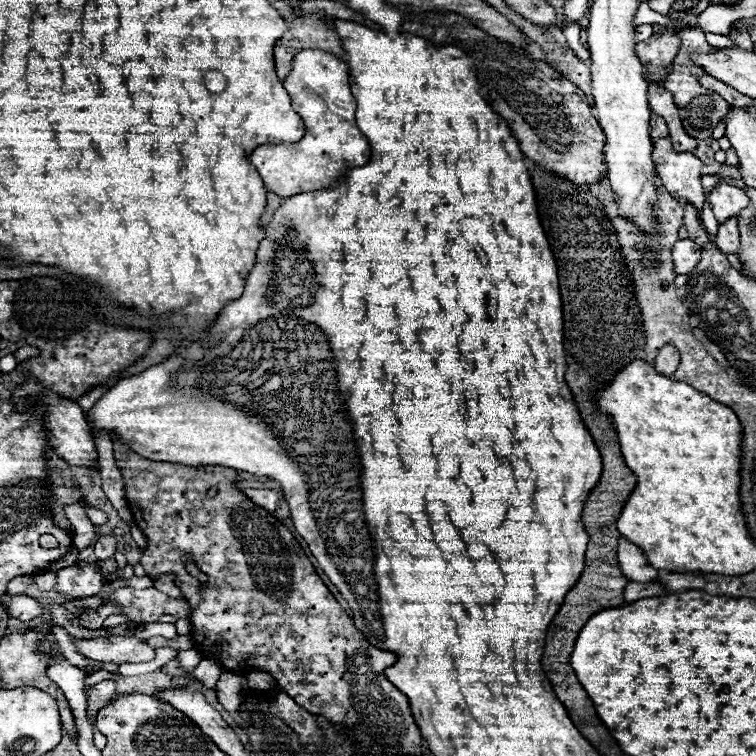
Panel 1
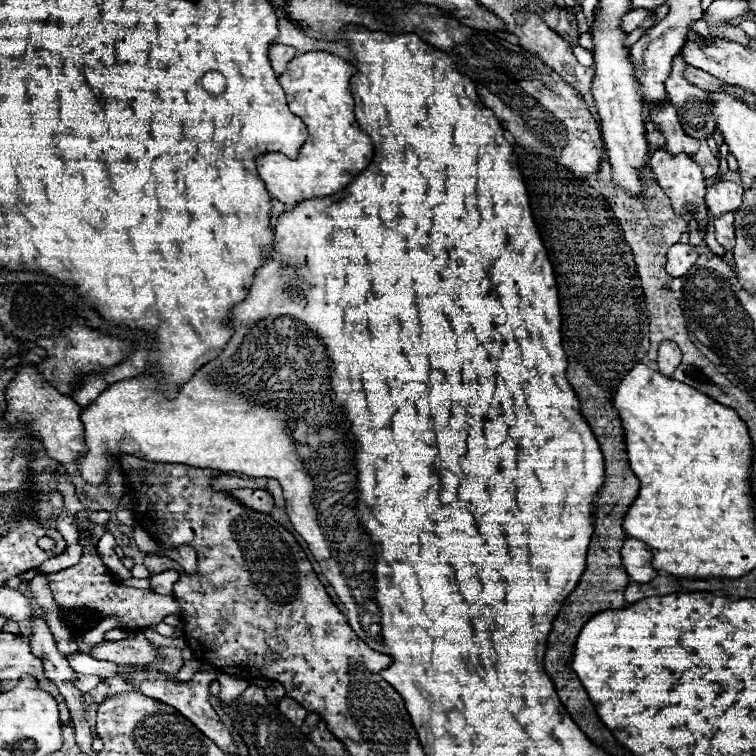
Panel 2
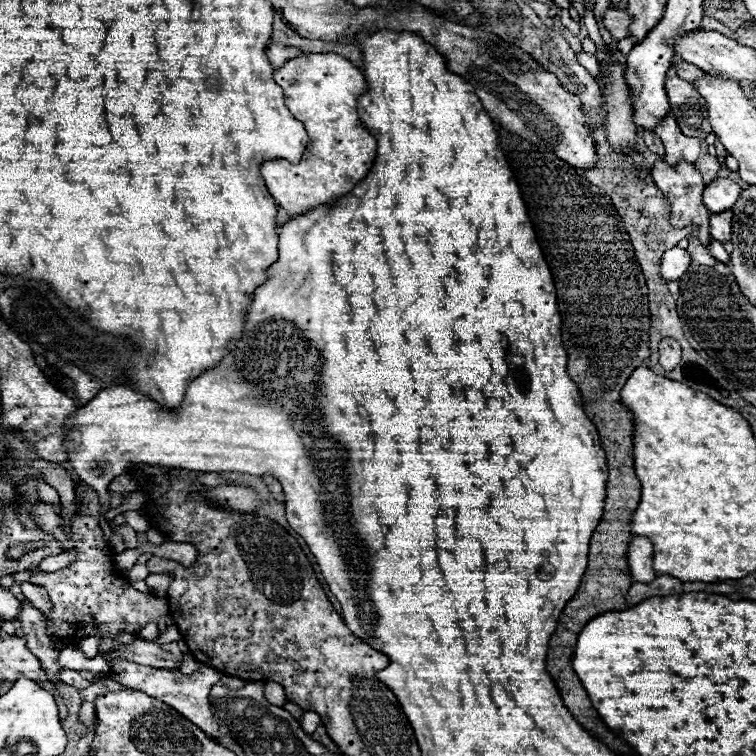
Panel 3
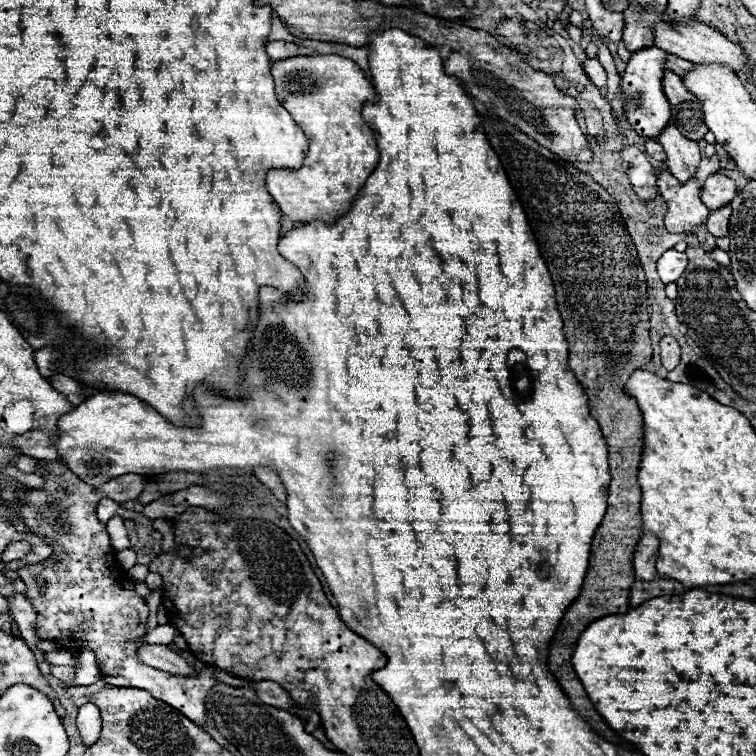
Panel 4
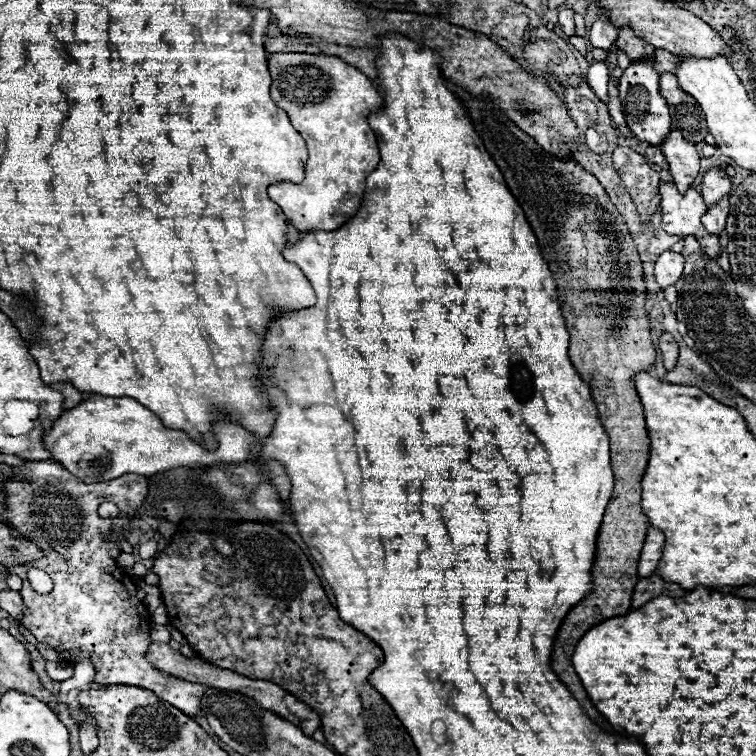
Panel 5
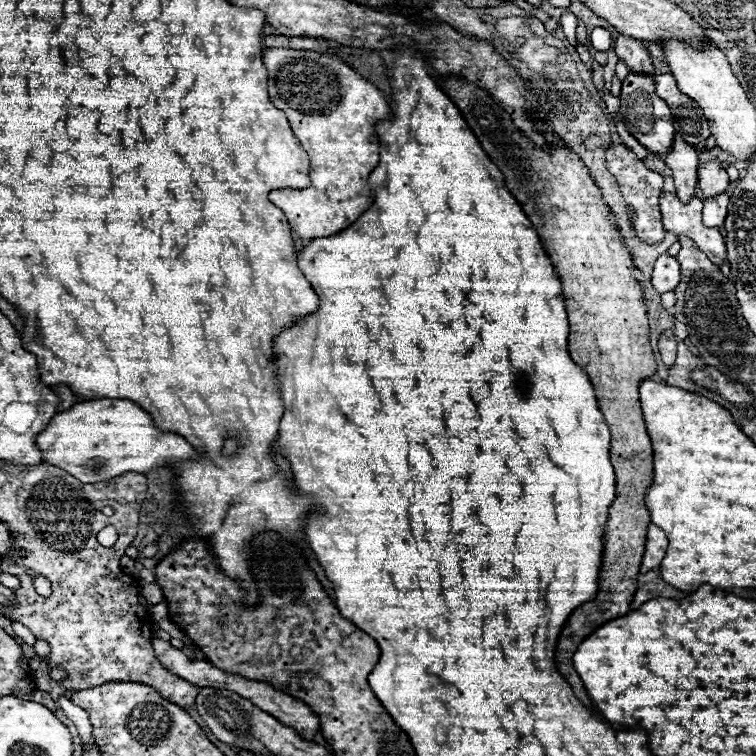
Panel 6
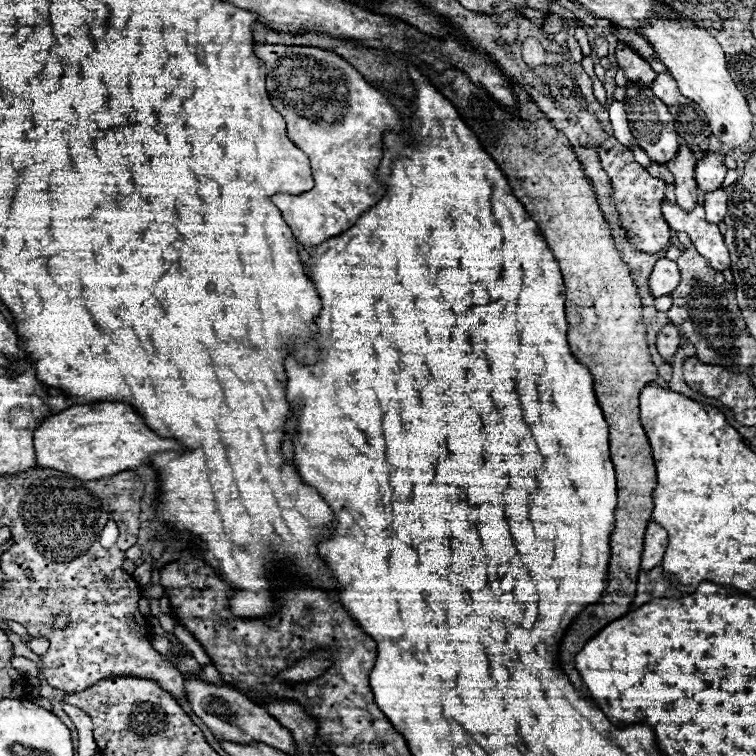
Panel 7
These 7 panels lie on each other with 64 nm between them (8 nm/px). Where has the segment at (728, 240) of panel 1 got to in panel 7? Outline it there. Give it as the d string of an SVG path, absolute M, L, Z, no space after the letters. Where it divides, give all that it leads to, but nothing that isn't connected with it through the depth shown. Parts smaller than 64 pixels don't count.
M724 190L708 192L704 196L704 210L706 210L706 220L718 224L726 214L726 192Z

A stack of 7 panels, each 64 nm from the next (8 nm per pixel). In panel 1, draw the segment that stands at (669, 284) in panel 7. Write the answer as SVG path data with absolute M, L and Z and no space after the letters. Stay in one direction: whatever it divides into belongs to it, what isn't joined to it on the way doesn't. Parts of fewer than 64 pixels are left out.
M678 240L672 246L672 262L676 274L688 274L700 262L700 246L692 240Z

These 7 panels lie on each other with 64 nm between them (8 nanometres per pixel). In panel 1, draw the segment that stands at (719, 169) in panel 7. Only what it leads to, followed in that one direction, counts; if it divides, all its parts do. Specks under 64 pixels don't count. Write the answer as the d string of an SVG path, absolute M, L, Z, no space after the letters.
M718 182L712 188L708 200L710 200L710 206L712 206L718 222L724 222L728 216L736 216L748 204L746 192L734 184L726 184L726 182Z

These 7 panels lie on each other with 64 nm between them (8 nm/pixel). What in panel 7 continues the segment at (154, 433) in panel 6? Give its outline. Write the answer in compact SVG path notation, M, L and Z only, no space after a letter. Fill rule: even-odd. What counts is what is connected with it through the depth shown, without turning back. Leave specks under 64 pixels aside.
M94 402L84 406L70 406L40 422L34 432L36 466L52 468L81 480L112 476L128 468L146 466L150 454L180 450L176 440L156 436L144 426L142 416L122 402ZM62 442L62 444L54 444ZM68 464L68 468L64 468Z

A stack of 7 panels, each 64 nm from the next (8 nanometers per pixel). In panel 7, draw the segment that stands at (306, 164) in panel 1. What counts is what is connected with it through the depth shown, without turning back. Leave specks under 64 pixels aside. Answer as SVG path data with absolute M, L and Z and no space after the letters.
M254 42L254 54L268 66L266 90L270 92L272 106L284 116L288 138L292 138L294 144L298 144L300 150L308 154L316 180L316 186L310 192L304 192L300 196L276 194L272 202L280 208L296 240L306 248L314 248L324 240L352 228L356 220L386 194L384 184L380 184L378 180L378 166L384 156L384 132L402 134L406 126L400 112L376 88L372 88L352 64L330 50L314 46Z

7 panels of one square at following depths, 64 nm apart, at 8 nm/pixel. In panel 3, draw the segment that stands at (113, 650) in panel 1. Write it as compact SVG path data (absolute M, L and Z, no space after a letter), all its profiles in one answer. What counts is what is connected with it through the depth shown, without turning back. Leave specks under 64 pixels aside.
M134 640L120 648L120 656L124 660L130 660L130 662L136 662L142 666L150 666L150 668L162 668L162 670L178 670L180 668L176 658L170 652L162 650L162 646L156 642Z

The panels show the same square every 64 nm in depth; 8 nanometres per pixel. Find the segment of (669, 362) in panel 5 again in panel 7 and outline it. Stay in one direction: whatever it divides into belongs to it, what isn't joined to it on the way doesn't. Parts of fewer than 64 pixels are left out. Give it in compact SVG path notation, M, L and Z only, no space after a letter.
M666 324L656 338L656 348L660 352L660 356L664 360L668 360L670 356L676 354L676 350L680 348L680 338L678 338L678 328L674 324Z

